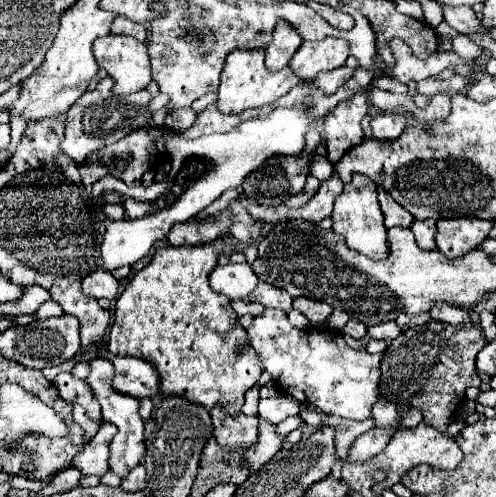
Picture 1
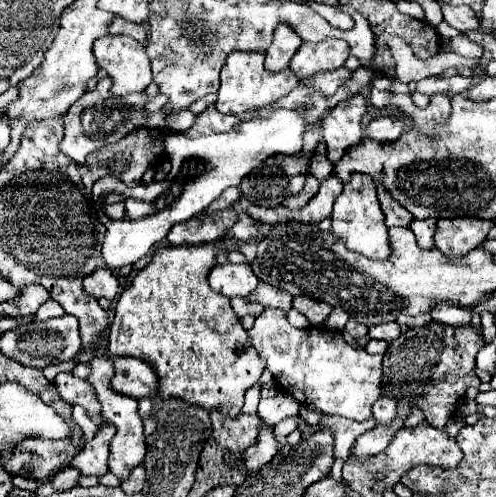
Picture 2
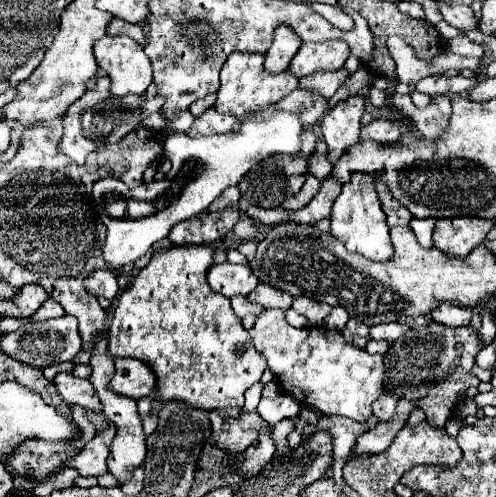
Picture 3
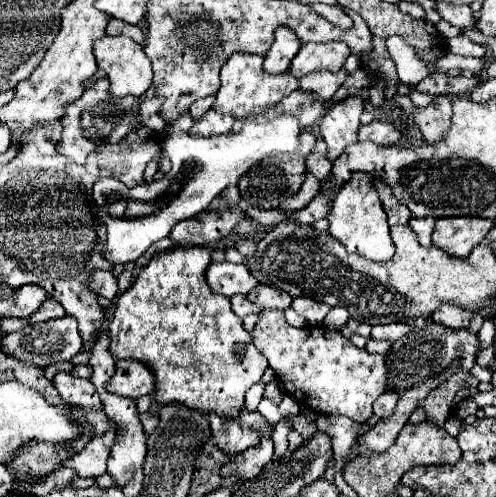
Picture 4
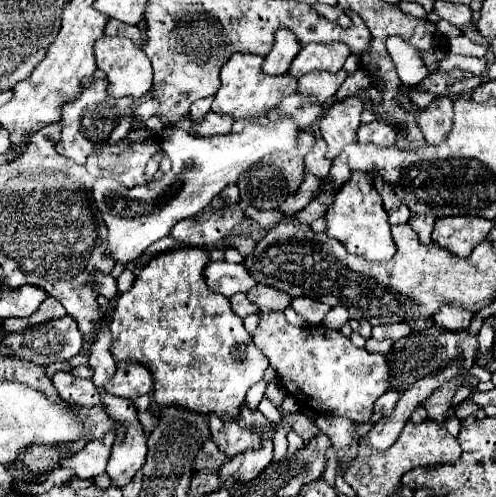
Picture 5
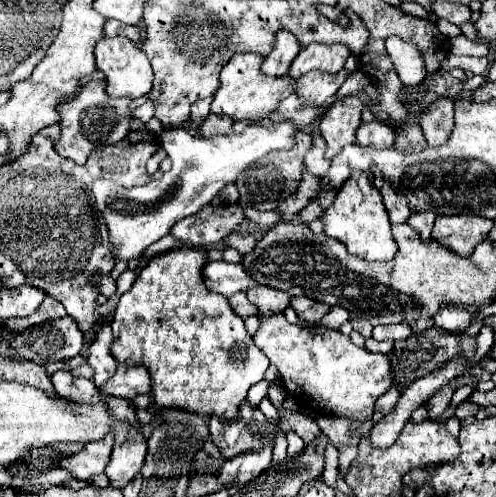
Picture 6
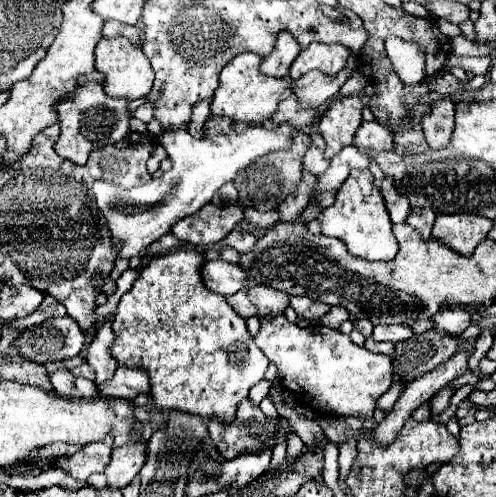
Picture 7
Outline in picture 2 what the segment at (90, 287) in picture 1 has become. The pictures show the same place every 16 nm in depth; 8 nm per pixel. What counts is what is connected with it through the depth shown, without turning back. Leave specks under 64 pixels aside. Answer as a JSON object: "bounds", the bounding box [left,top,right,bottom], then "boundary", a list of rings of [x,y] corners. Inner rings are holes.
{"bounds":[84,270,118,300],"boundary":[[[94,270],[84,280],[84,290],[90,296],[114,300],[114,296],[118,294],[118,280],[116,280],[116,276],[110,270]]]}

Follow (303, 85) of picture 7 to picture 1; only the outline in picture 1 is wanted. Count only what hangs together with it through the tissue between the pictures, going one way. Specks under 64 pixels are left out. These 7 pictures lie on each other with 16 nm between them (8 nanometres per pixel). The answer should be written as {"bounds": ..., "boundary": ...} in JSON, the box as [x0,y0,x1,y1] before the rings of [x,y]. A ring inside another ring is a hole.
{"bounds":[304,66,354,94],"boundary":[[[342,66],[342,68],[336,68],[332,72],[320,72],[320,76],[312,78],[312,80],[304,80],[306,84],[314,84],[316,88],[320,88],[324,94],[334,94],[346,80],[350,80],[354,74],[354,70]]]}

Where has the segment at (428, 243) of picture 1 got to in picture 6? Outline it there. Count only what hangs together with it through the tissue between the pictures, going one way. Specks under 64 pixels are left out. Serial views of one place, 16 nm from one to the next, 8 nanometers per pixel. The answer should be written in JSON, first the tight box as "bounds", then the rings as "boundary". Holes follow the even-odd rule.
{"bounds":[408,212,436,240],"boundary":[[[412,212],[412,216],[408,218],[408,224],[412,228],[416,228],[424,240],[430,240],[434,218],[436,218],[436,214],[432,214],[432,212],[426,212],[426,216],[420,216],[420,212]]]}

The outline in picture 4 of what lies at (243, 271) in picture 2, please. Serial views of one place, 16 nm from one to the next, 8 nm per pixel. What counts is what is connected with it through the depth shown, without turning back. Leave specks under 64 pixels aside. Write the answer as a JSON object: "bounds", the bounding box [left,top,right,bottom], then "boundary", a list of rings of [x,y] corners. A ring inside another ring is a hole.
{"bounds":[206,262,258,298],"boundary":[[[212,262],[206,268],[206,282],[212,292],[224,294],[226,298],[234,294],[248,294],[258,284],[248,268],[244,268],[244,264],[230,262]]]}

